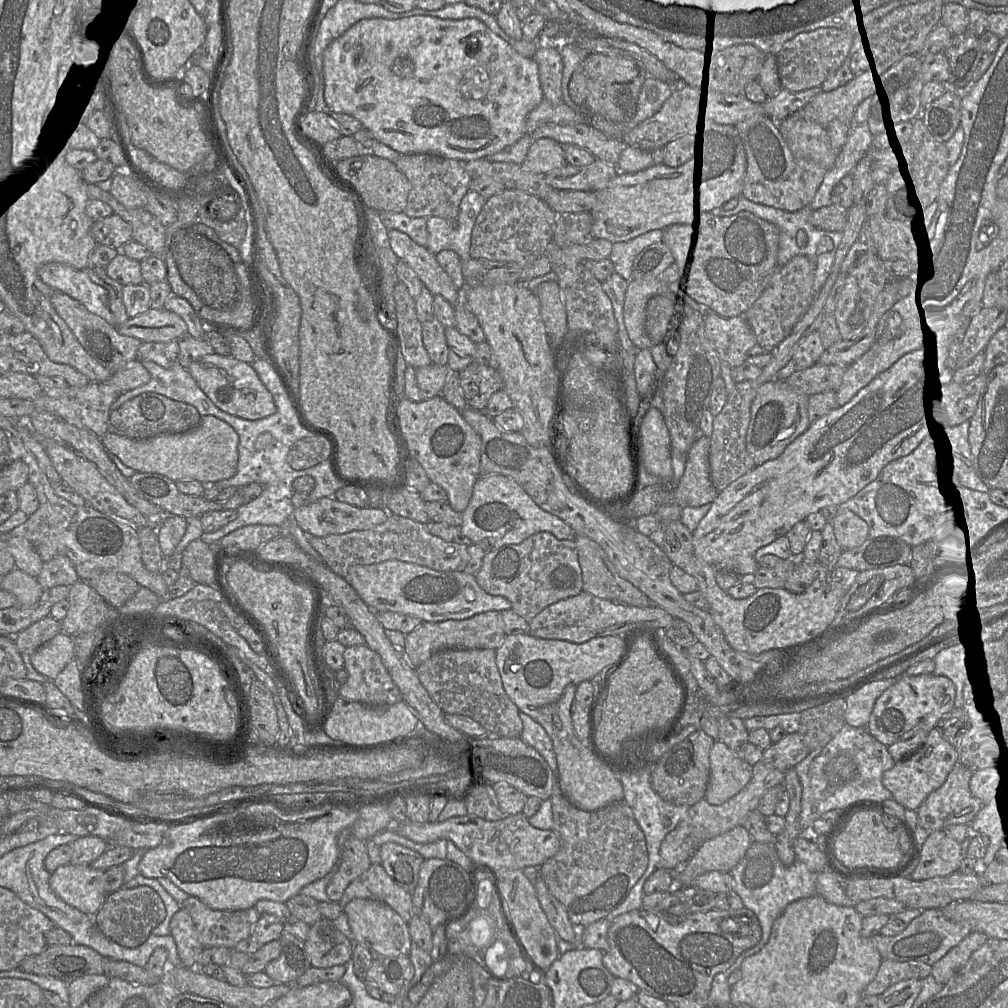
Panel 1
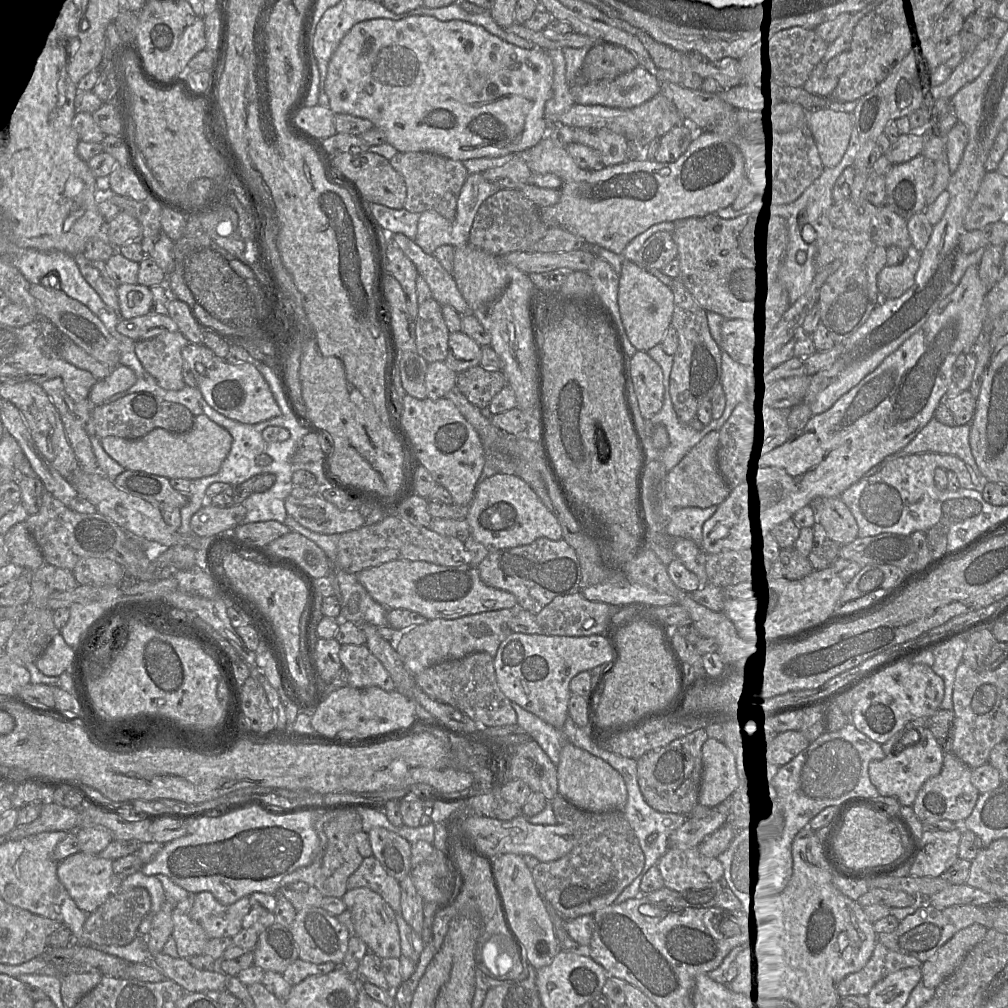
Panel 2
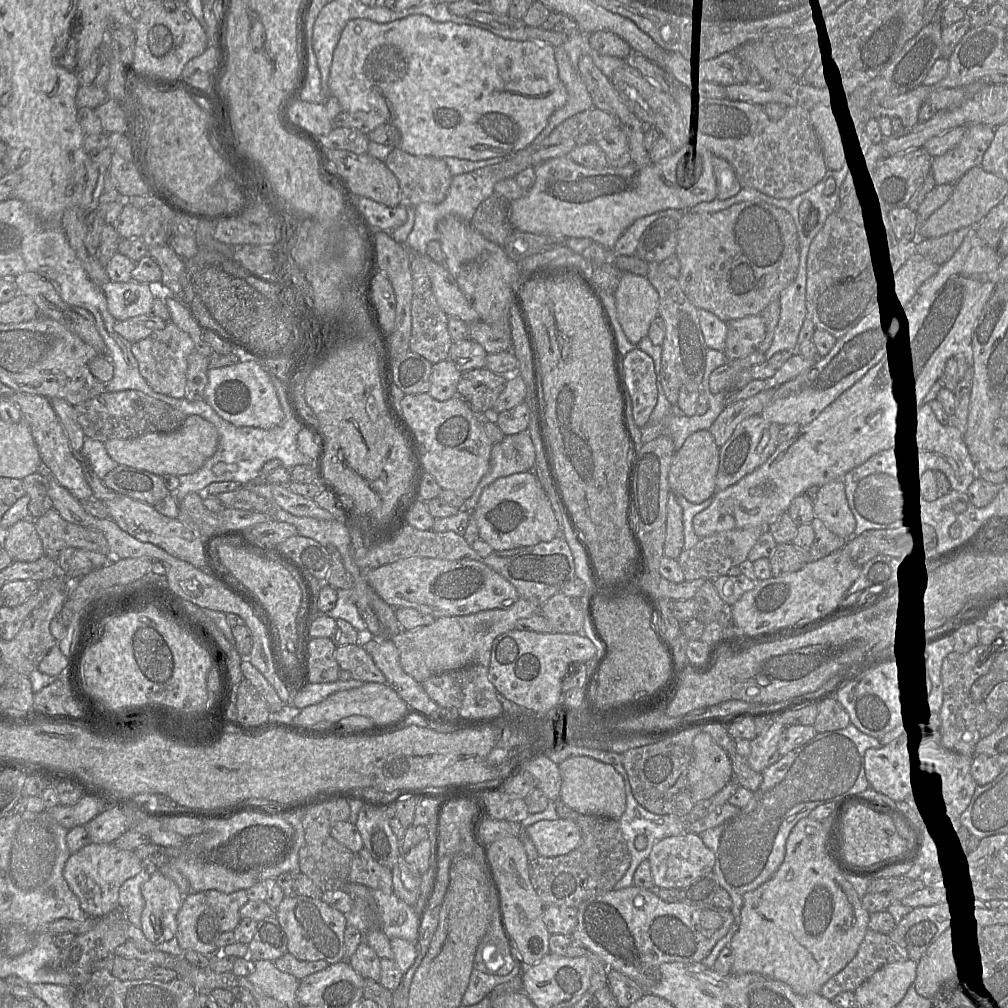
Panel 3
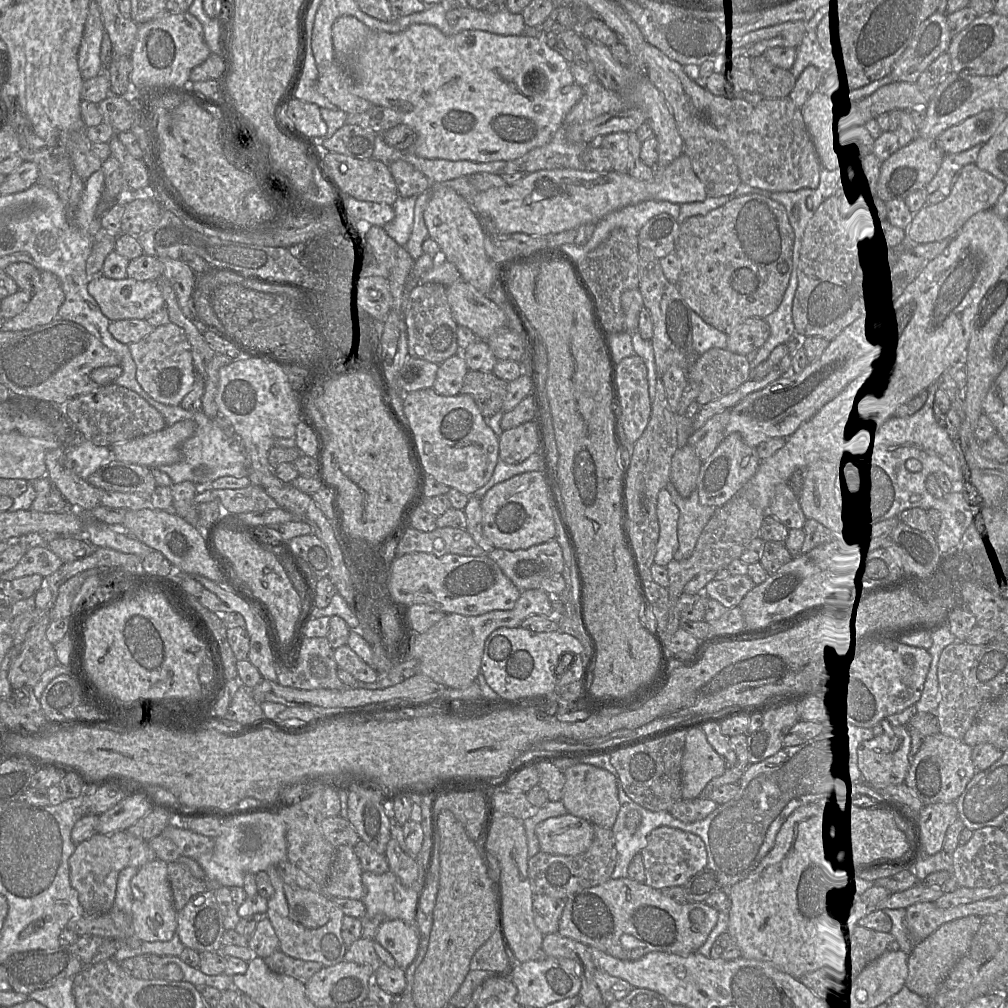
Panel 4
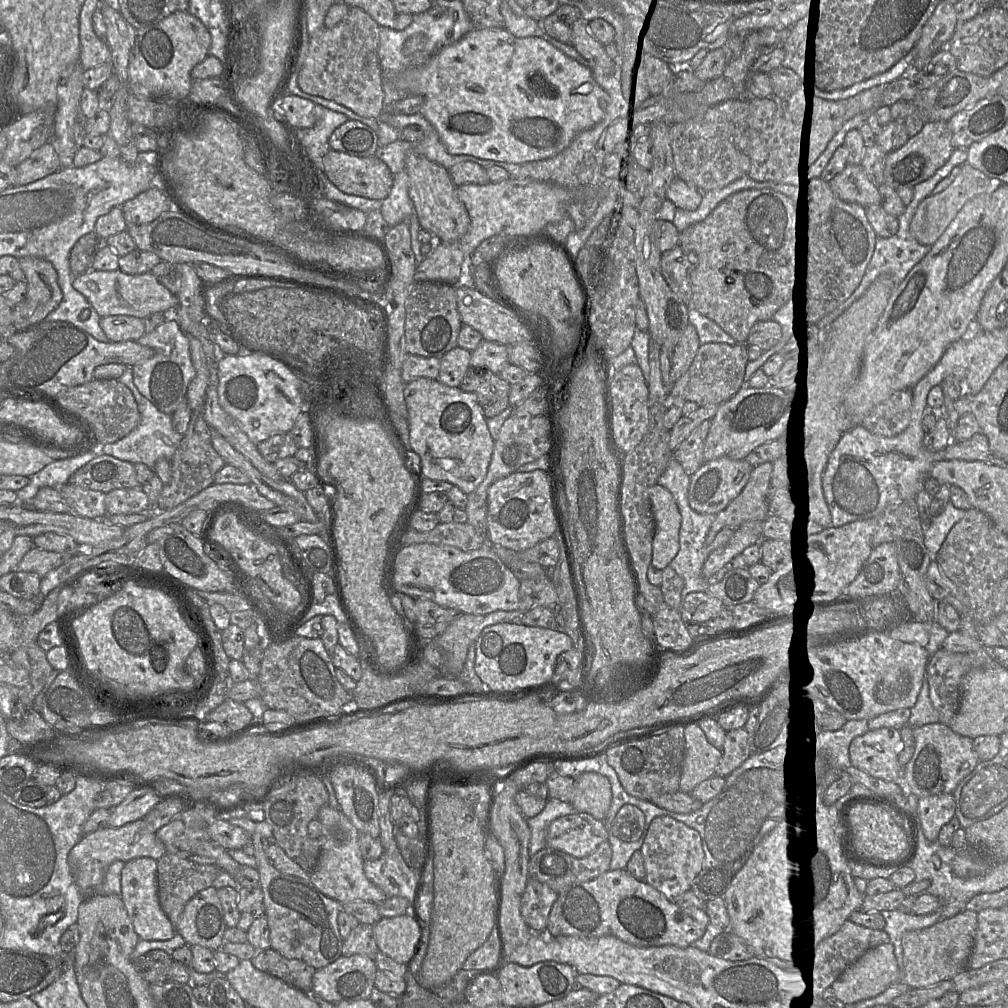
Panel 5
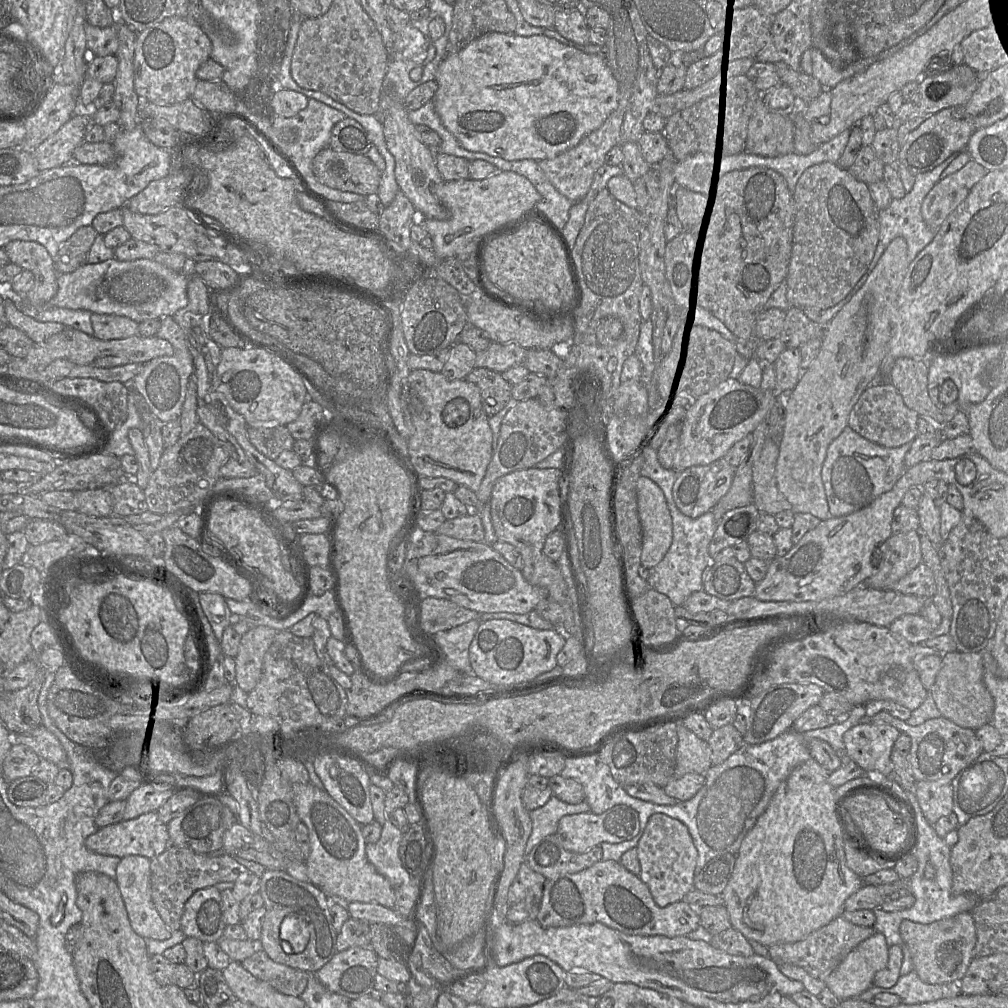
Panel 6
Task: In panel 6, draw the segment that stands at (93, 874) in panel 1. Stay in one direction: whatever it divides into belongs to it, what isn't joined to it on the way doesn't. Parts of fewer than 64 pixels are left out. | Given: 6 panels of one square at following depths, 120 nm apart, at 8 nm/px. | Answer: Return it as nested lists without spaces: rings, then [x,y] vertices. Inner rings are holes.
[[[156,811],[99,828],[86,838],[84,844],[87,849],[100,855],[111,855],[119,858],[129,855],[140,855],[149,859],[160,855],[173,846],[168,834],[167,824],[159,820]]]

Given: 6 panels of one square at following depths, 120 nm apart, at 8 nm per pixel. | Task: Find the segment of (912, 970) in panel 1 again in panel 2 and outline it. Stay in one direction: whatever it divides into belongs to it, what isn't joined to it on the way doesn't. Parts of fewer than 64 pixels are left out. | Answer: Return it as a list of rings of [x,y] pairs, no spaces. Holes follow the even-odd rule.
[[[876,942],[873,953],[866,965],[858,972],[847,975],[838,985],[840,997],[850,995],[867,996],[879,981],[891,973],[911,968],[921,967],[918,959],[894,952],[883,944]]]

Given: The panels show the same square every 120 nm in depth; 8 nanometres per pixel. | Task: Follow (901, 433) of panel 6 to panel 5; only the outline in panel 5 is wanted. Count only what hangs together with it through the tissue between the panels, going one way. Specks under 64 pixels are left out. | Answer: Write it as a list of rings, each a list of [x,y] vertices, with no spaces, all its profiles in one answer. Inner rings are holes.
[[[912,388],[895,392],[888,400],[875,406],[860,426],[883,437],[902,433],[911,421],[913,391]]]

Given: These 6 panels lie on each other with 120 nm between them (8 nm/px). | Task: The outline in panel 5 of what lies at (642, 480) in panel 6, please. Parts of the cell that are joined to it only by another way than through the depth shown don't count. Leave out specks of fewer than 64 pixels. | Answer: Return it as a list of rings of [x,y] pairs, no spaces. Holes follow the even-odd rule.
[[[659,483],[650,488],[650,500],[655,520],[651,564],[663,570],[679,551],[682,517],[672,493]]]

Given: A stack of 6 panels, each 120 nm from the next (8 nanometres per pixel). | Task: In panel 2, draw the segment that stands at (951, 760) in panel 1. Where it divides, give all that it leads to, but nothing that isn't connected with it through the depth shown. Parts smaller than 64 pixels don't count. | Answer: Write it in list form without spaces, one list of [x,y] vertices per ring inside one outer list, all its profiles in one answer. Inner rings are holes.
[[[918,726],[916,731],[909,731],[900,740],[899,747],[904,749],[899,754],[886,755],[882,760],[870,762],[869,777],[880,795],[894,797],[902,806],[912,807],[922,785],[941,772],[945,753],[927,726]]]

